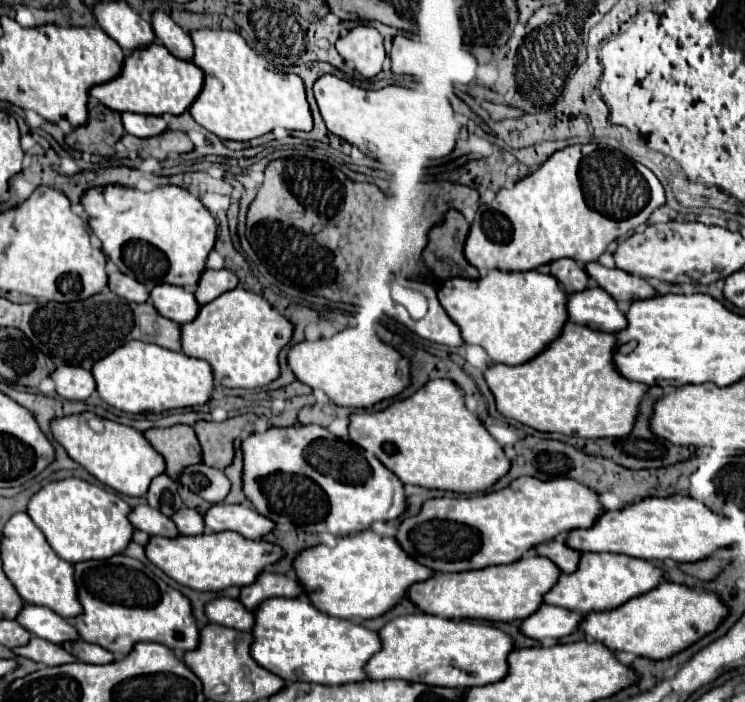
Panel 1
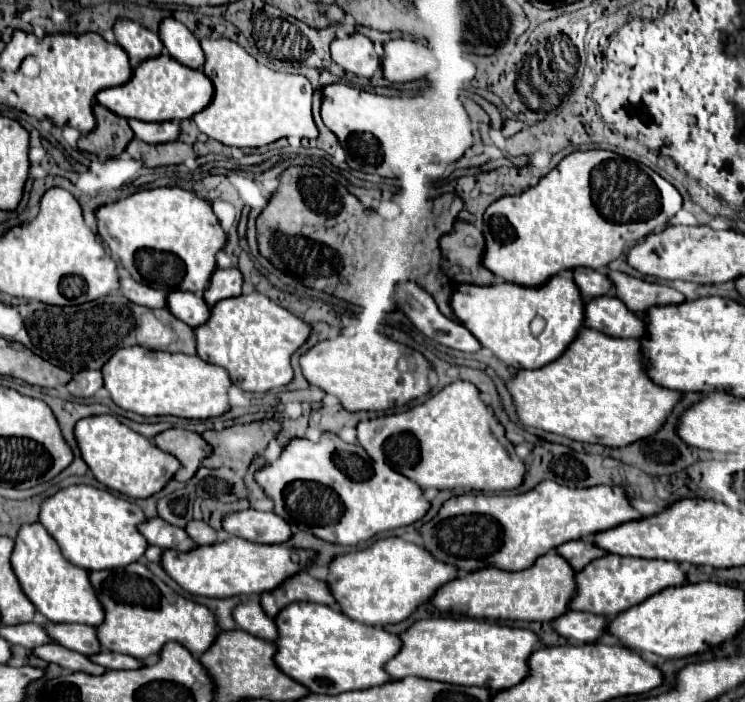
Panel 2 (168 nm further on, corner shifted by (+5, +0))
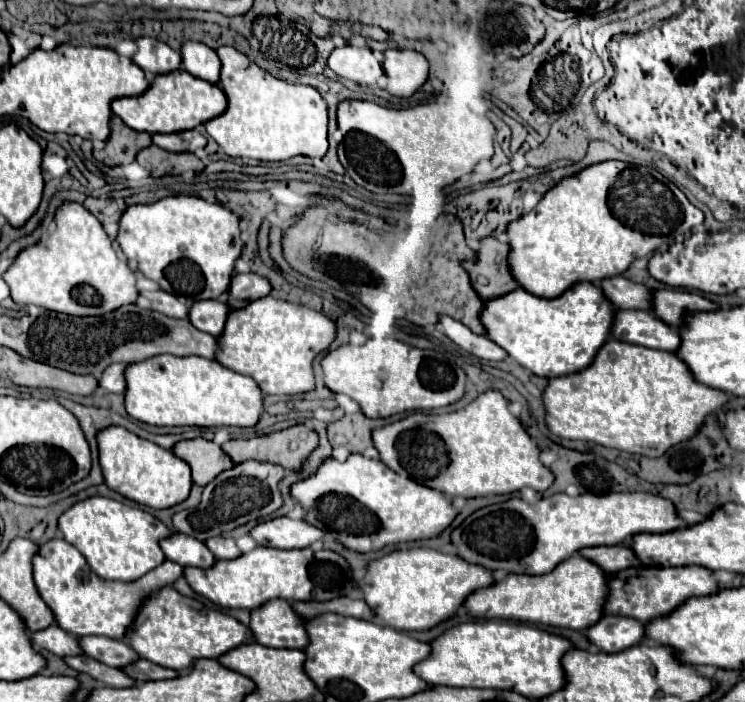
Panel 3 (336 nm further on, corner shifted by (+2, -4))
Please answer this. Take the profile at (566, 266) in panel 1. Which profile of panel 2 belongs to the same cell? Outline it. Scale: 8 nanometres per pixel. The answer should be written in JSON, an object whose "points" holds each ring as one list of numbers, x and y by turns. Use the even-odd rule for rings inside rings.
{"points":[[574,269,572,277,576,281,576,285,582,291,584,301,590,301,594,297,602,297,602,295,614,295,614,285,610,281,610,277,606,277,606,273,596,271,596,269]]}

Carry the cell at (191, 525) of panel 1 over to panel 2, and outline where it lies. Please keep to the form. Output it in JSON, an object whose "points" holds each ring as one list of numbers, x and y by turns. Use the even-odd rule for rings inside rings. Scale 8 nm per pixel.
{"points":[[190,521,186,527,186,533,192,537,196,545,212,545,216,543,216,531,208,527,204,521]]}

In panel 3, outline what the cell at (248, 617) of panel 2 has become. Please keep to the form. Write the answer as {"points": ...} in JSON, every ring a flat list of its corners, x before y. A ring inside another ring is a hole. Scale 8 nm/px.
{"points":[[273,599,253,609,249,629,255,641,265,647,303,649,307,645,303,621,291,613,291,605,283,599]]}

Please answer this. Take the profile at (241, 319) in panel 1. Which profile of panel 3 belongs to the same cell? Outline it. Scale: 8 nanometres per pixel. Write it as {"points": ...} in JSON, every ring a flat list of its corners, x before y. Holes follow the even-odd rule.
{"points":[[267,295,227,315,225,329,217,337,215,361,241,375,253,377,263,393,267,389,265,395,305,393,315,385,311,361,331,345,333,337,335,325,323,313]]}

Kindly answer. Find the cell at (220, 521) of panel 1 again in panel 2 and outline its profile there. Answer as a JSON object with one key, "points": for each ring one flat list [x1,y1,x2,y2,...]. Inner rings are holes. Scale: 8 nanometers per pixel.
{"points":[[256,509,228,515,224,519,224,531,256,543,286,543,292,537,292,529,282,517]]}

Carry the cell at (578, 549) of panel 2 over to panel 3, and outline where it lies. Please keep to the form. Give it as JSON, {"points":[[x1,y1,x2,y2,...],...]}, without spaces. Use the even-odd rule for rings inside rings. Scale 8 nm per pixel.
{"points":[[609,545,609,547,585,547,579,551,585,559,599,565,605,573,617,573,627,567,639,567,635,555,631,555,631,549,627,545]]}

